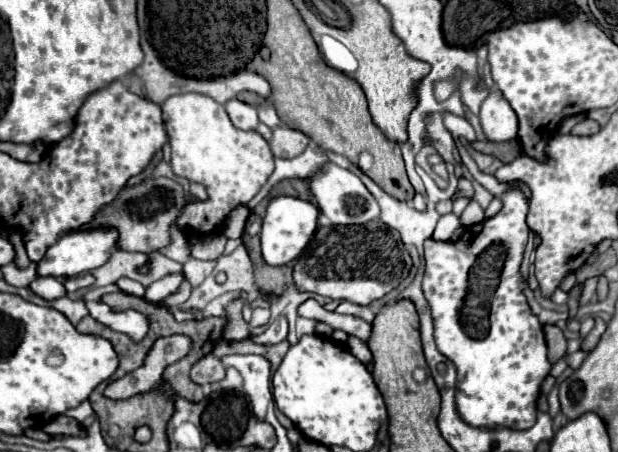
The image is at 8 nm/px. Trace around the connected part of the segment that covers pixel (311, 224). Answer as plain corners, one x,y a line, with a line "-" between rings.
289,196
273,198
267,208
267,214
263,218
263,230
261,230
261,250
263,250
265,262
271,266
281,266
281,264
287,264
293,258
297,258
301,254
301,250
309,244
309,240
317,228
317,216
319,216
319,210
311,202
305,202
299,198
289,198

